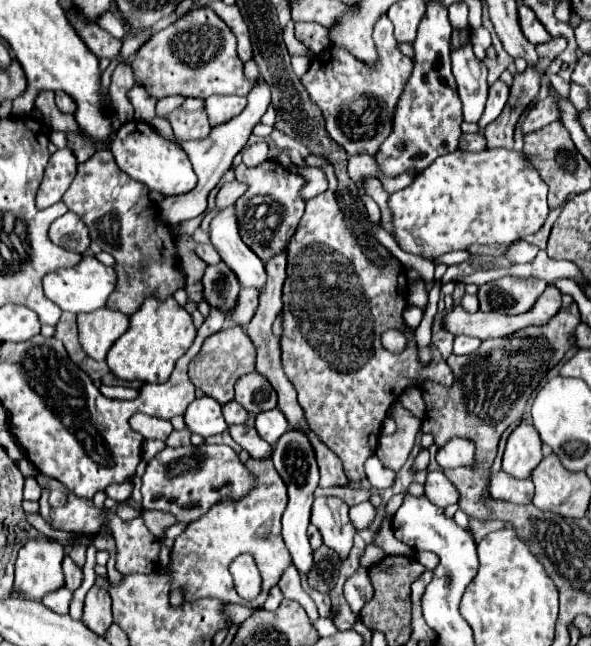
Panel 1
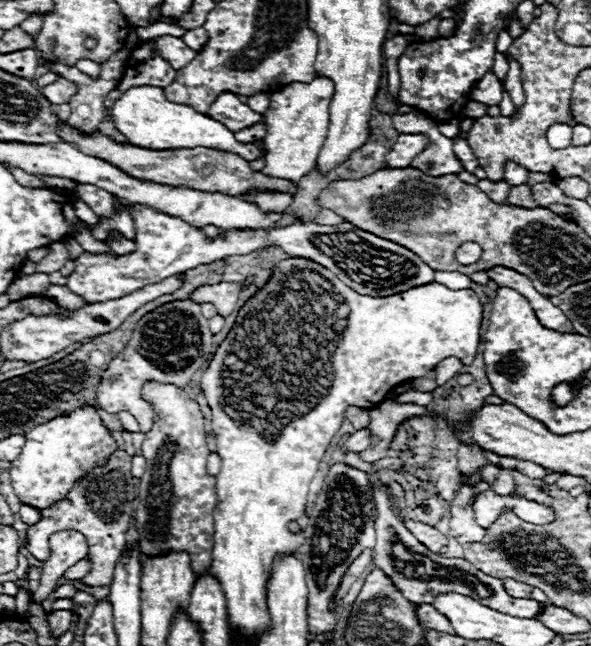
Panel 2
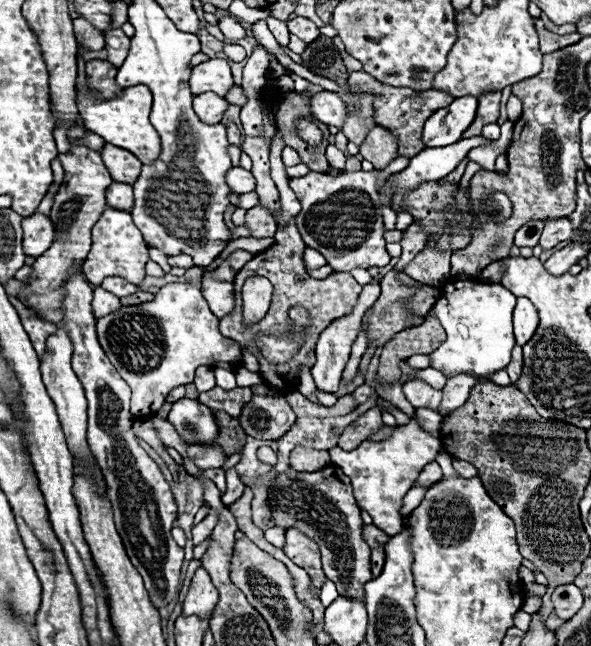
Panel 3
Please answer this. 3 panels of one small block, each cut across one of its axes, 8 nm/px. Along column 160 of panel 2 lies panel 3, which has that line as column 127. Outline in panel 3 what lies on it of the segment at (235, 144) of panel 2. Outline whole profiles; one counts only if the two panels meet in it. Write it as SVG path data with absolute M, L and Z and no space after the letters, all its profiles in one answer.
M77 59L78 84L76 84L76 94L78 94L78 110L82 116L82 124L88 132L94 132L102 136L108 144L120 146L124 150L130 150L134 156L138 156L144 164L152 164L160 156L160 138L158 132L150 124L150 110L152 110L152 92L146 86L132 86L122 92L122 96L114 100L100 102L92 94L92 90L84 84L85 61Z

